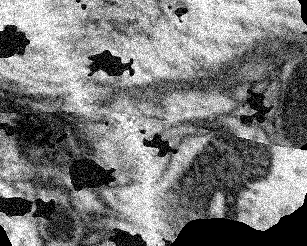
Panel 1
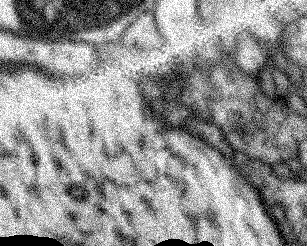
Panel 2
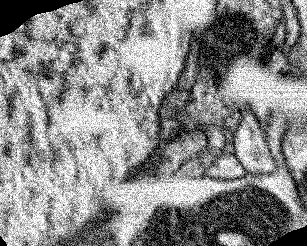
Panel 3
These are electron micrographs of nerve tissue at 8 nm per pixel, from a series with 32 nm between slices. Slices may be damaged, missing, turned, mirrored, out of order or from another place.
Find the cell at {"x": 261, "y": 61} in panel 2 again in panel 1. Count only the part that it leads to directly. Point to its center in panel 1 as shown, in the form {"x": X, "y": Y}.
{"x": 85, "y": 202}

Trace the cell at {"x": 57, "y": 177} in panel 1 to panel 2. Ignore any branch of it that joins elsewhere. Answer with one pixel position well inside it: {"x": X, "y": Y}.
{"x": 265, "y": 129}

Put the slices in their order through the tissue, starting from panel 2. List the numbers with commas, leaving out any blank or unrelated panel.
2, 3, 1

